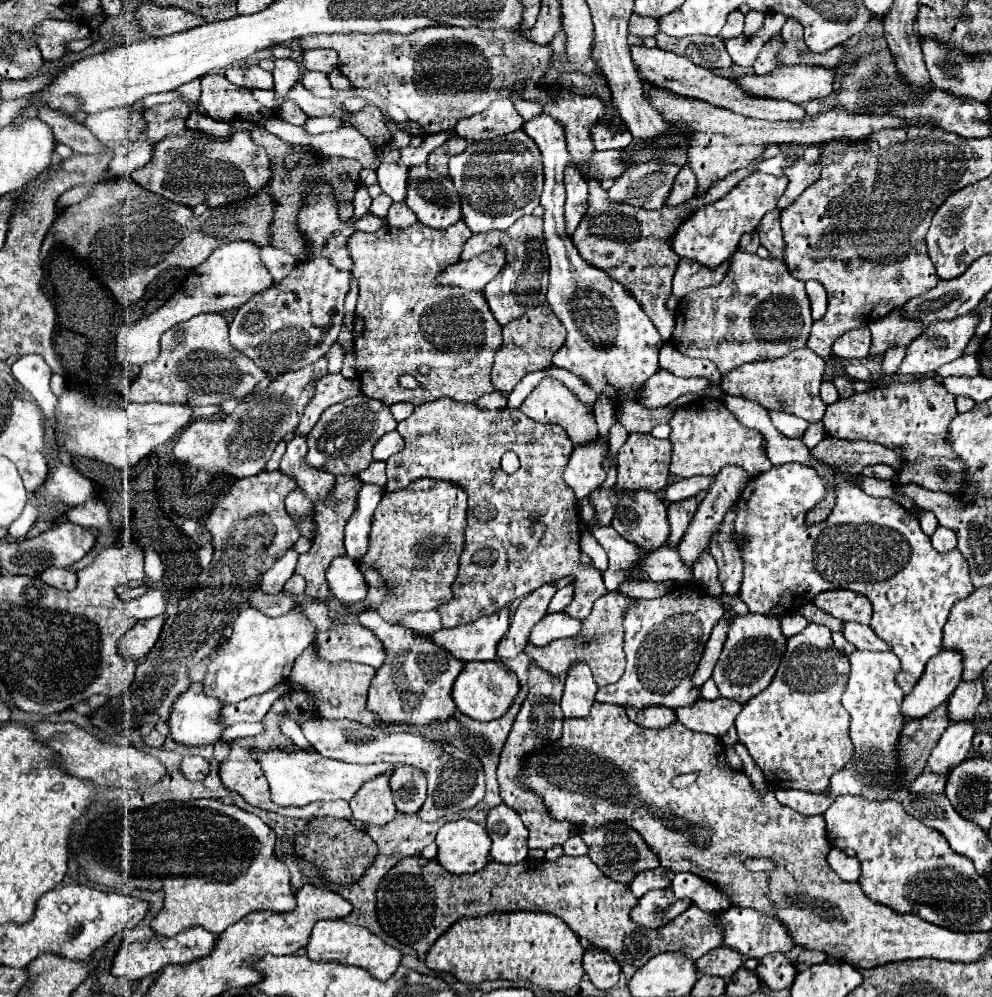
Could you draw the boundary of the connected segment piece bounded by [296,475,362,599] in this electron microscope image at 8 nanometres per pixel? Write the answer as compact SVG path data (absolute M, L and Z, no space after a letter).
M340 475L330 499L326 503L318 503L316 505L318 535L312 541L312 549L308 553L300 555L298 557L298 565L296 565L296 573L306 579L306 597L310 597L310 599L328 599L332 595L330 589L328 589L328 583L326 583L326 569L328 569L328 563L334 557L346 553L344 551L344 525L346 525L346 521L350 519L350 515L354 511L356 495L358 495L360 487L362 487L362 483L358 481L358 477Z

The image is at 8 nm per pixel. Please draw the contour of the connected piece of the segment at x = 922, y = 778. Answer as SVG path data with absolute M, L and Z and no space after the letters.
M924 771L908 787L908 791L910 793L944 793L944 785L946 785L946 777L944 775L936 775L932 771Z

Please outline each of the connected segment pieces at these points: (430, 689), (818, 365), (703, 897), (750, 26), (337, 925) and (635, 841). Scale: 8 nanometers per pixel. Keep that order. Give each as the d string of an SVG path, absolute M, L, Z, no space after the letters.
M366 613L360 623L370 629L388 651L388 663L380 667L368 689L368 711L376 713L384 723L404 723L404 725L426 725L426 723L446 723L456 713L456 703L452 699L452 685L464 663L452 659L448 651L440 651L426 633L408 629L406 625L390 625L376 613Z
M802 347L774 361L756 361L736 367L736 371L722 375L722 391L734 397L742 395L744 399L760 403L770 411L786 411L810 423L820 423L826 411L826 403L820 399L818 393L822 373L824 373L824 359L820 359L808 347Z
M692 873L674 875L670 887L678 899L690 899L692 905L700 907L702 911L722 913L730 907L730 901L724 895L720 895L716 887L712 887L704 879L698 879Z
M750 11L746 15L746 35L756 35L756 31L762 27L764 23L764 15L758 11Z
M338 919L338 921L320 921L314 925L310 941L306 945L306 957L312 961L336 961L342 965L354 965L354 967L370 971L374 979L386 981L394 975L396 967L400 965L402 953L386 945L380 937L370 933L366 927L358 927L358 925Z
M606 823L604 827L588 827L582 825L580 827L580 837L582 841L588 845L588 857L598 865L598 869L624 885L630 885L632 879L644 871L644 869L654 869L660 865L658 855L644 843L644 839L640 837L638 831L632 831L632 827L628 827L626 823Z

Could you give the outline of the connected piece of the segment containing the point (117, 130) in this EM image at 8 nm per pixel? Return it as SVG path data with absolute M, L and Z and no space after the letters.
M106 109L100 113L92 113L86 117L84 123L96 137L100 143L104 143L106 147L110 147L114 151L114 159L110 161L110 175L114 177L130 177L134 169L140 169L144 165L148 165L152 161L152 149L154 149L154 141L148 141L144 137L144 117L140 113L128 111L128 109Z

